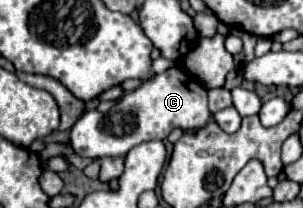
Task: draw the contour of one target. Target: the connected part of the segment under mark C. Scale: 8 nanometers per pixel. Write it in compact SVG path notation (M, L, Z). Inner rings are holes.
M173 65L159 75L147 77L135 91L125 93L105 115L99 111L85 111L71 127L69 143L81 157L125 157L135 145L151 139L165 139L177 127L183 129L183 133L197 133L211 117L207 89L183 67Z

